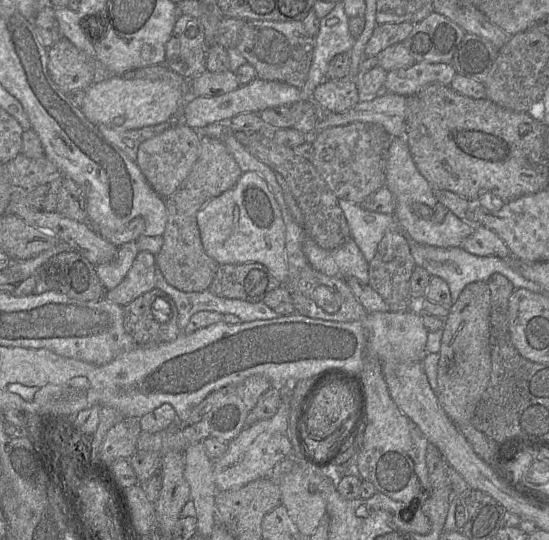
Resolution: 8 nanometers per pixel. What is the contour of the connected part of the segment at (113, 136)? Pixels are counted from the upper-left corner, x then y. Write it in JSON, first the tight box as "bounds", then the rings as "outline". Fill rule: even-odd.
{"bounds":[95,117,182,160],"outline":[[[173,117],[163,123],[140,129],[116,130],[105,124],[95,124],[100,132],[110,142],[120,148],[131,160],[137,160],[137,152],[141,143],[165,131],[182,121],[179,117]]]}

